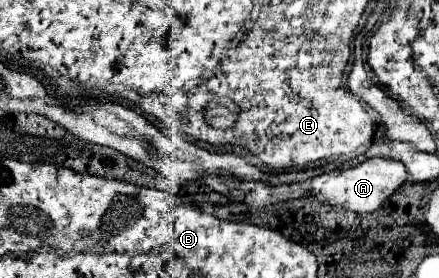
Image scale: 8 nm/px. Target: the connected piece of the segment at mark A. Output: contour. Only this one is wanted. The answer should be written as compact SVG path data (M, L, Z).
M368 159L356 167L344 169L344 171L330 171L324 173L322 177L316 177L310 181L310 191L314 195L314 189L318 191L316 195L330 205L354 211L354 213L372 213L380 209L400 185L408 181L408 173L400 161L394 159Z

